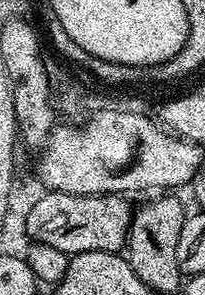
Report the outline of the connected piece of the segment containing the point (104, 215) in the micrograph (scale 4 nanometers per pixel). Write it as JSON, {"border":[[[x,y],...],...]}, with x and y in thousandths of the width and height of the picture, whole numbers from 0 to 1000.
{"border":[[[244,644],[215,658],[215,668],[156,688],[132,722],[132,790],[156,820],[273,837],[332,871],[415,851],[580,858],[605,847],[649,732],[649,702],[634,702],[605,664],[385,664]]]}

